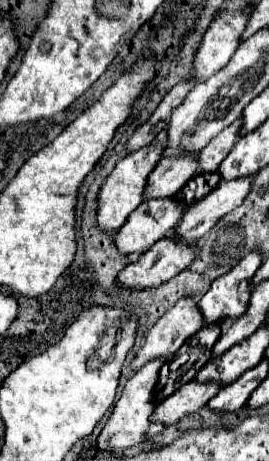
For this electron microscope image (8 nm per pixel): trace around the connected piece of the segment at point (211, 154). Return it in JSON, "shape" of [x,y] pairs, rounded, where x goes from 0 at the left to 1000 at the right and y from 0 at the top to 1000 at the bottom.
{"shape":[[[892,258],[870,262],[855,275],[840,275],[840,284],[825,284],[818,293],[803,293],[766,323],[743,328],[743,375],[773,375],[773,371],[810,371],[810,358],[825,354],[833,336],[848,336],[848,328],[870,319],[877,310],[877,289],[892,275]]]}

